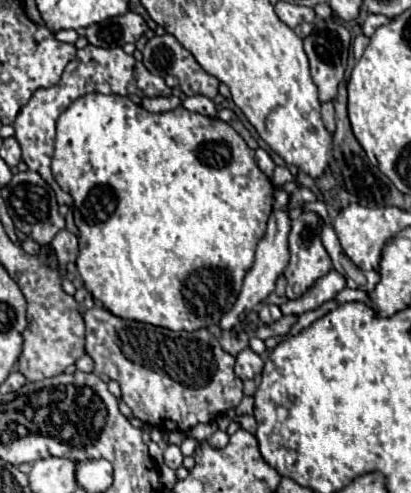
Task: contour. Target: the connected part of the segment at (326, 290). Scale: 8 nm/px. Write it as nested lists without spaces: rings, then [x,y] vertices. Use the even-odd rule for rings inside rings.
[[[331,270],[329,274],[325,274],[323,278],[319,278],[301,298],[287,300],[279,308],[281,308],[283,314],[297,314],[297,316],[301,316],[303,312],[315,310],[323,302],[335,298],[337,292],[345,288],[345,284],[347,284],[345,278],[337,270]]]

